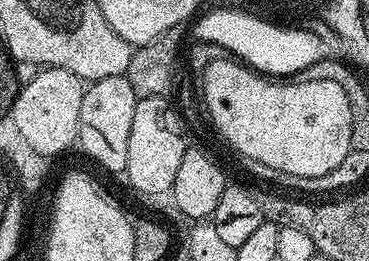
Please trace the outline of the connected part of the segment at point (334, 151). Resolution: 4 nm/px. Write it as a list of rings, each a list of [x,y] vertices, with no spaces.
[[[221,57],[225,59],[213,59],[205,67],[205,76],[201,79],[201,95],[205,98],[205,107],[217,126],[217,131],[238,151],[249,158],[250,164],[271,165],[271,169],[279,169],[283,173],[291,173],[295,177],[323,177],[323,173],[331,173],[331,169],[347,157],[351,149],[351,105],[347,101],[347,93],[343,93],[343,85],[335,85],[335,81],[307,81],[298,78],[296,81],[274,81],[264,74],[258,73],[248,65],[242,65],[236,58]]]

